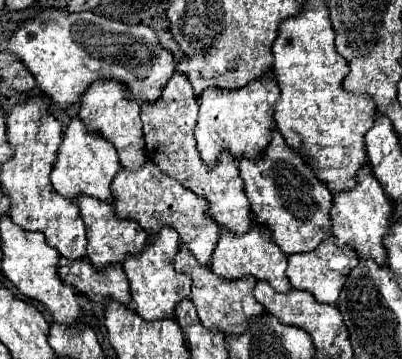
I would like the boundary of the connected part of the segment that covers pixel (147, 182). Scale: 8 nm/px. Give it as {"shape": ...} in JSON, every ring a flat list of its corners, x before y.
{"shape":[[146,160,138,170,120,168,120,172,114,176,114,186,110,188,114,190,114,210,120,218,136,220,146,232,154,232,162,224,176,228,180,242,188,244,188,250,198,258,200,264,210,266,220,230,218,224,208,218,208,202,202,196,182,188,180,182,172,180,168,174,162,174,162,170,158,170,158,166,150,160]]}

